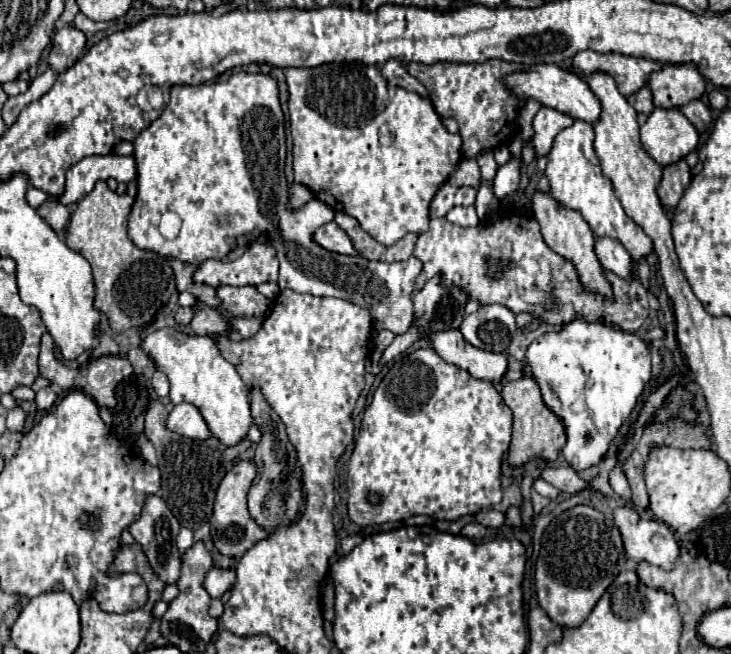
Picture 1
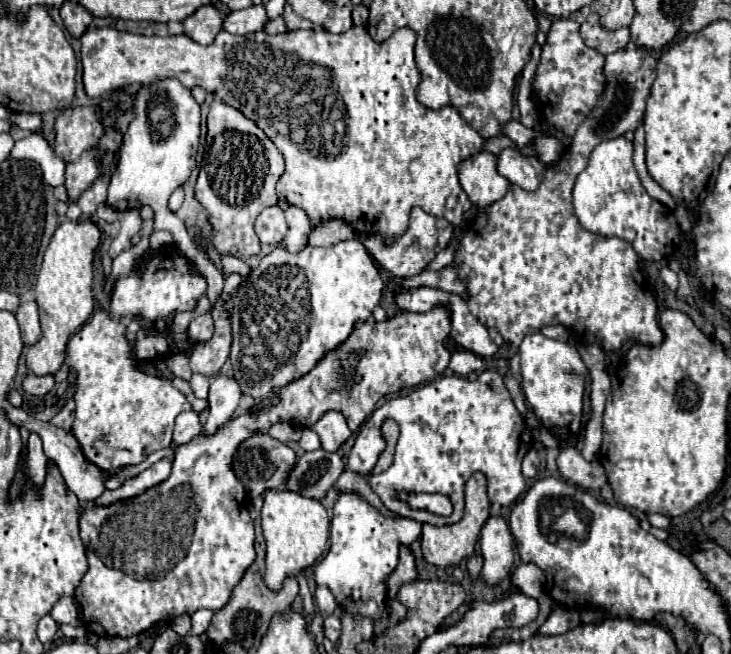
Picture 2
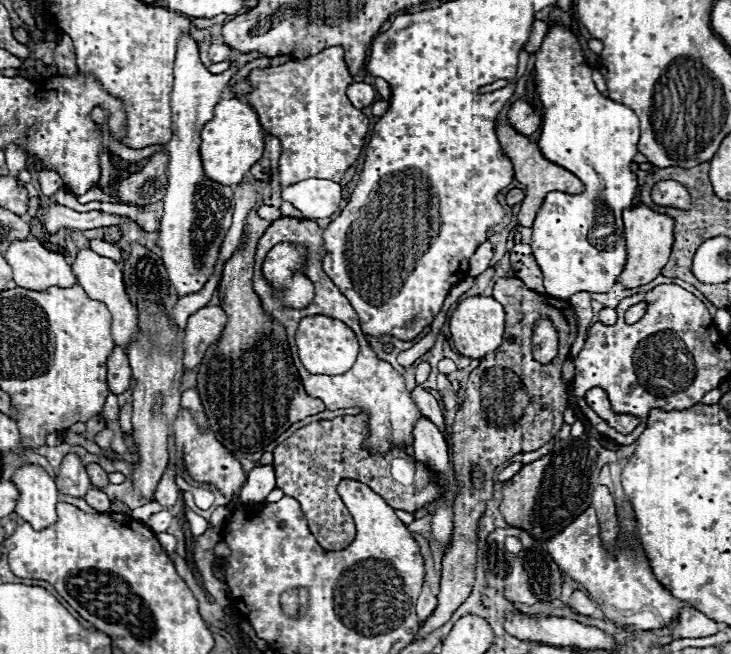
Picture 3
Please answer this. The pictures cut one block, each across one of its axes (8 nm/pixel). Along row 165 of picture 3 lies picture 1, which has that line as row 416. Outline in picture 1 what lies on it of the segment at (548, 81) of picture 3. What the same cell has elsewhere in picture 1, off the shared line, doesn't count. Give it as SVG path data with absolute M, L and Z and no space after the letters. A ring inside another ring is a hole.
M574 320L560 332L536 338L528 348L528 362L532 366L532 374L540 387L544 404L560 418L564 426L567 438L561 450L564 458L574 470L596 466L608 452L622 424L628 422L644 392L644 386L650 380L648 346L636 334L620 332L604 324L586 324L582 320Z

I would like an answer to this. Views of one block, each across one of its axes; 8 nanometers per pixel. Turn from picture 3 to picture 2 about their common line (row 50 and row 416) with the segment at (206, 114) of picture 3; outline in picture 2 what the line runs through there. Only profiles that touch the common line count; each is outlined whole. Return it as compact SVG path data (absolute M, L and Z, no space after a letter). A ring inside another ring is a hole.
M188 410L188 412L178 414L176 426L174 426L174 444L176 444L176 446L186 444L186 442L190 442L192 438L196 438L198 434L200 434L198 414L196 414L194 410Z

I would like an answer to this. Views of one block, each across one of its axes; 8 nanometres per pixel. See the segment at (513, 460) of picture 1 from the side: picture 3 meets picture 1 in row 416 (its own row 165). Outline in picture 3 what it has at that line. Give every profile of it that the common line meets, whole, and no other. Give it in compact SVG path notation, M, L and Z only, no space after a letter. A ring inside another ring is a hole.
M508 122L498 124L498 126L496 126L496 134L498 134L498 140L500 140L500 144L502 144L506 156L508 156L508 158L512 160L512 164L514 164L514 176L516 176L516 180L528 186L526 198L524 198L524 202L521 202L520 214L518 214L518 222L520 222L522 226L526 226L526 228L532 226L534 214L538 212L538 208L540 208L540 204L544 202L544 198L546 198L548 192L558 190L558 192L566 192L566 194L578 194L578 192L584 190L582 182L580 182L572 172L564 170L562 166L556 166L554 162L548 162L548 160L540 154L536 142L532 142L528 136L518 134Z

